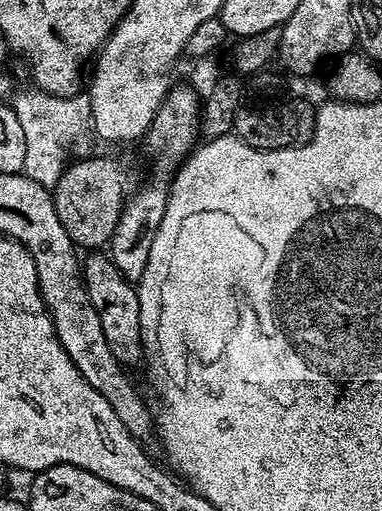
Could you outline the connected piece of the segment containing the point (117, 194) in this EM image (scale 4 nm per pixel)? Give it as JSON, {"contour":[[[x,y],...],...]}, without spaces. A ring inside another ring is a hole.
{"contour":[[[81,159],[66,166],[51,194],[55,213],[74,244],[81,249],[101,249],[112,240],[131,194],[129,171],[117,159]]]}

